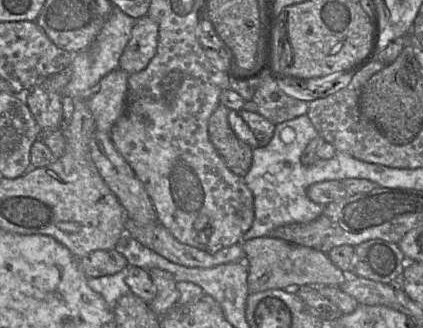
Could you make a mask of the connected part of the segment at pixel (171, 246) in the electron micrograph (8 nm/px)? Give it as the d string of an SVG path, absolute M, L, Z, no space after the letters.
M126 220L126 234L144 246L152 249L171 262L199 268L213 268L221 264L245 261L241 244L235 244L210 253L178 241L160 222L150 225L137 225Z

